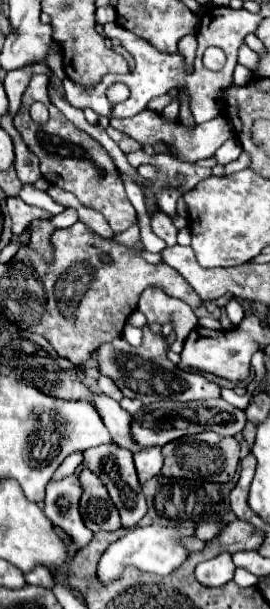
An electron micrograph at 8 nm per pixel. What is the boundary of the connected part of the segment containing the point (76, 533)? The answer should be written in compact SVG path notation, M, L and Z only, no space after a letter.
M71 475L59 483L51 481L47 485L47 497L43 507L43 513L53 523L53 527L61 527L69 535L77 551L81 551L93 539L93 533L87 531L79 515L79 495L81 487L77 475Z

